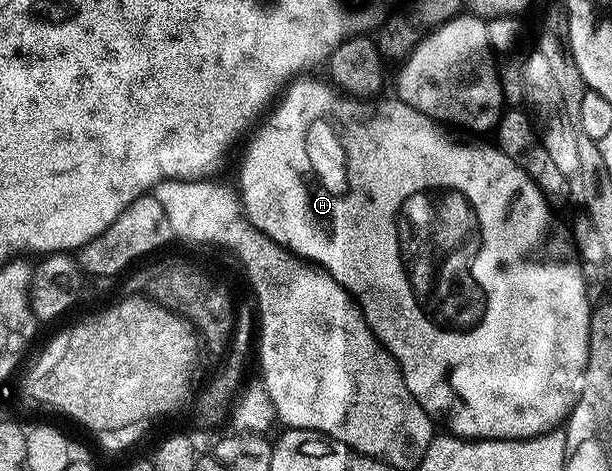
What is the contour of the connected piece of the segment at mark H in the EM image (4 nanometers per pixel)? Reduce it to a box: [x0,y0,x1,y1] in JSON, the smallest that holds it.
[238,78,593,440]

